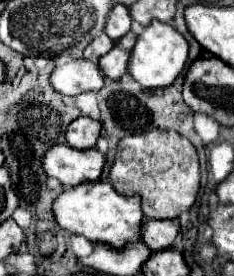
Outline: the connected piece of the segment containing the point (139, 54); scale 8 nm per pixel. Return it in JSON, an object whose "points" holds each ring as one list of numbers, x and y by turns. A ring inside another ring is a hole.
{"points":[[155,21,155,23,149,23,149,27,145,27,143,33,139,33,137,43,131,51,129,73,145,89,169,87,183,71,187,57,189,57,189,43,185,41,185,37,173,25,163,23,163,21]]}

